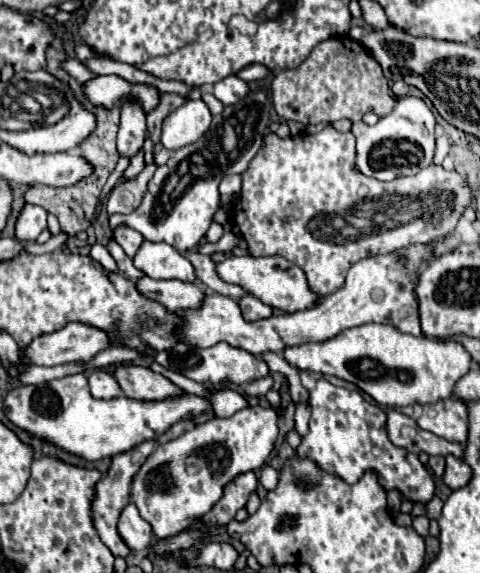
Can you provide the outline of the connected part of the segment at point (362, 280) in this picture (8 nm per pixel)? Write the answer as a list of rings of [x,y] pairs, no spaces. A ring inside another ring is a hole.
[[[414,244],[396,254],[364,258],[350,268],[346,284],[334,294],[328,294],[322,304],[310,310],[270,316],[256,322],[244,320],[238,304],[232,298],[222,294],[206,294],[206,298],[202,300],[202,308],[194,308],[194,312],[174,312],[180,316],[174,336],[186,344],[194,344],[200,348],[214,346],[216,342],[228,342],[230,346],[242,348],[250,354],[282,352],[288,346],[298,346],[304,342],[324,342],[346,328],[362,326],[368,322],[390,324],[404,334],[418,336],[422,334],[422,330],[418,320],[418,302],[414,298],[414,282],[422,268],[422,262],[430,258],[430,254],[432,246]],[[400,258],[406,258],[406,262],[400,262]]]

